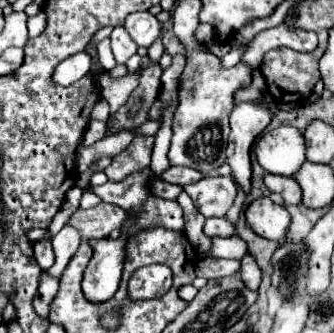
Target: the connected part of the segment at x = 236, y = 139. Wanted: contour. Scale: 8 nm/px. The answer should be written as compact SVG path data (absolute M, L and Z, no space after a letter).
M239 103L231 113L231 135L227 145L227 161L233 169L235 183L245 191L251 191L251 147L255 139L271 123L271 113L265 105Z

